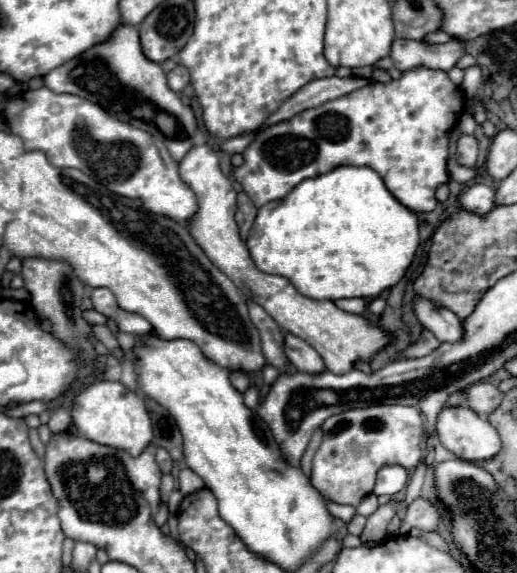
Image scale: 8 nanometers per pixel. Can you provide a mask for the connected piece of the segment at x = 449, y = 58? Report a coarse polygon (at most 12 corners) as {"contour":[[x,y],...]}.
{"contour":[[395,39],[393,65],[399,71],[429,67],[449,71],[465,53],[461,41],[431,45]]}

